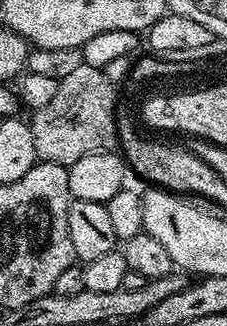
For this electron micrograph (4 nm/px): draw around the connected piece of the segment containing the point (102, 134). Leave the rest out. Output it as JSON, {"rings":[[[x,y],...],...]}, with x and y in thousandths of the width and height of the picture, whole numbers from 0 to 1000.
{"rings":[[[374,196],[330,209],[304,233],[282,233],[247,270],[247,294],[229,294],[229,307],[194,319],[194,331],[154,337],[141,350],[132,390],[172,488],[304,515],[317,503],[335,503],[335,491],[352,491],[352,479],[515,463],[520,408],[502,344],[524,313],[502,276],[511,276],[507,255],[480,252],[445,215]]]}

